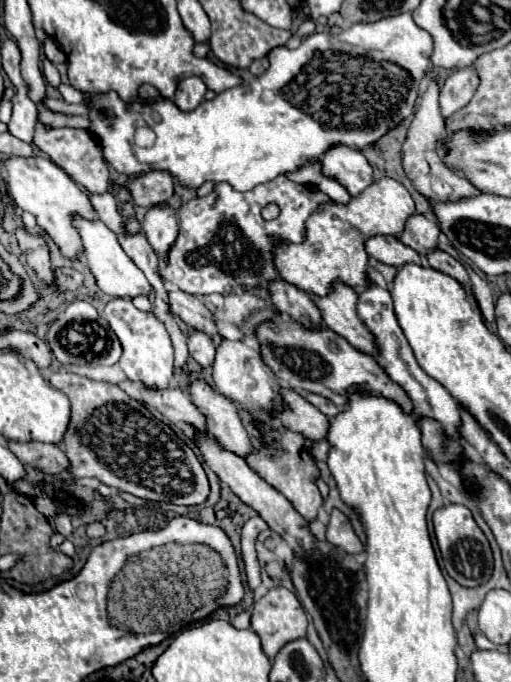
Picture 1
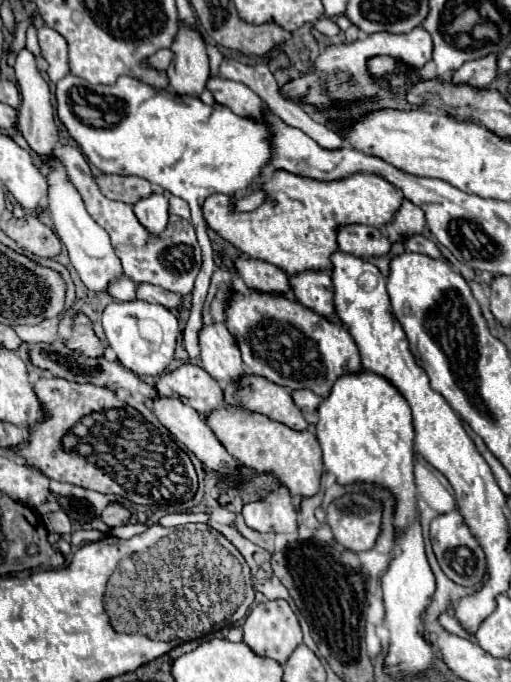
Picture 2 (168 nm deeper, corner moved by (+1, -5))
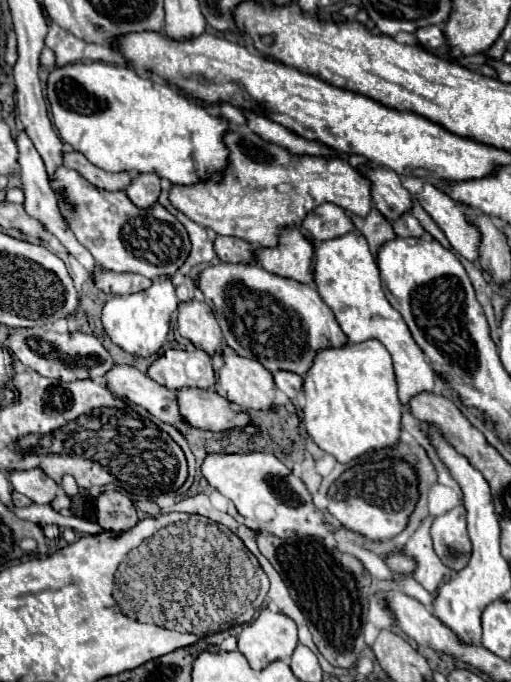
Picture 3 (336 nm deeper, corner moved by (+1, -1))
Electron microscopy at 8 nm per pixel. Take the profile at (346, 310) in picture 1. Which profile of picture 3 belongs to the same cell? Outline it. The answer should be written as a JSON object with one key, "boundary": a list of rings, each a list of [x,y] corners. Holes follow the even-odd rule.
{"boundary":[[[298,227],[282,229],[278,243],[274,247],[256,247],[254,261],[258,261],[266,271],[296,279],[296,281],[312,281],[314,271],[314,245],[308,235],[304,235]]]}

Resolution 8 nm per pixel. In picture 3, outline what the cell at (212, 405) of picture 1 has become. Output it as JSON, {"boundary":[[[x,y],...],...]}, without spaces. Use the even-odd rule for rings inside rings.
{"boundary":[[[166,349],[148,367],[148,377],[166,389],[178,391],[182,387],[210,389],[214,385],[212,359],[204,351]]]}

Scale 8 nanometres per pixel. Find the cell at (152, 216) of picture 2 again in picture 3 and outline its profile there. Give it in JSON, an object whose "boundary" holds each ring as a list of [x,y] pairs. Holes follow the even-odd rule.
{"boundary":[[[156,173],[134,175],[132,183],[126,189],[126,195],[136,207],[148,209],[160,195],[160,177],[156,177]]]}

